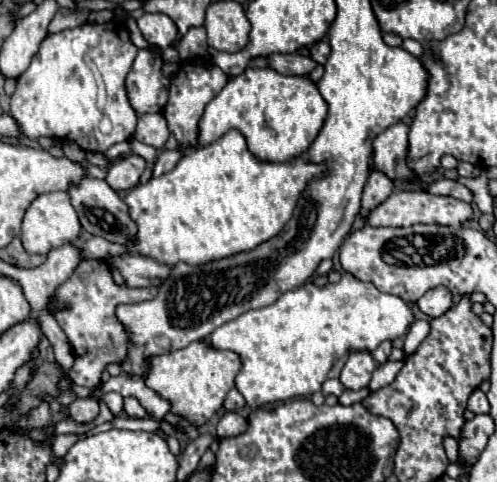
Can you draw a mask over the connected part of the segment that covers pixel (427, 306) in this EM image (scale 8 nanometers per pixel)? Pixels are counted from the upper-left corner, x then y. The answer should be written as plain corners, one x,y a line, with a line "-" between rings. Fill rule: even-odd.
432,288
418,300
418,308
430,318
442,316
450,306
452,306
452,296
450,292
446,292
446,288

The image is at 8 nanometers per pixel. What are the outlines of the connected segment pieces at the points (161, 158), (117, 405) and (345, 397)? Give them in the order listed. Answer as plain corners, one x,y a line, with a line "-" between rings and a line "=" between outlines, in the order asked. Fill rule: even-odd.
178,148
176,150
164,150
164,152
160,152
158,158
156,158
156,162
154,162
152,176
156,178
156,176
162,176
162,174
170,172
180,158
182,158
182,152
178,152
=
98,392
98,398
104,400
110,406
110,410
112,410
114,416
118,416
122,412
122,396
118,392
110,392
110,394
100,394
=
362,388
362,390
344,390
344,394
338,398
338,402
340,402
342,406
350,406
350,404
362,402
368,394
370,394
368,388

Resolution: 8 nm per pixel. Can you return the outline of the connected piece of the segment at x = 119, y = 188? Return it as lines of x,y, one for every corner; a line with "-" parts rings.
128,156
110,166
106,182
116,192
126,192
140,184
140,176
146,170
146,162
140,156

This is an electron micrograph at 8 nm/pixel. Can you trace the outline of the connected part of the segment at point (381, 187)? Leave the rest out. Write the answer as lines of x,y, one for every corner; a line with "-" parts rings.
370,168
370,176
368,176
368,182
364,186
364,194
362,194
360,214
366,216
372,208
376,208
380,202
384,202
390,196
392,188
394,188
392,180
384,172
380,172
376,168

